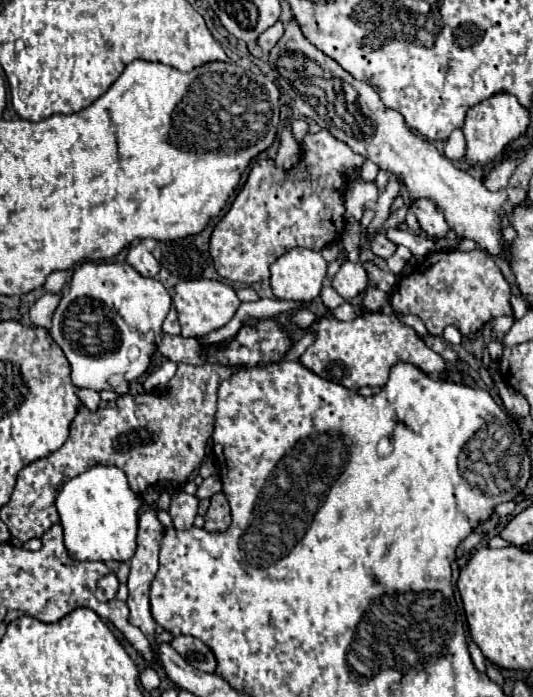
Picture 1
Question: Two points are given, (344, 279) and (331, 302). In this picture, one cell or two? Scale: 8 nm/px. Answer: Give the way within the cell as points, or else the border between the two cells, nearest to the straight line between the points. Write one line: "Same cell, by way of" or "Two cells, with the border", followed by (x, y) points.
Two cells, with the border (330, 283), (330, 285), (344, 299), (346, 299), (346, 301)

